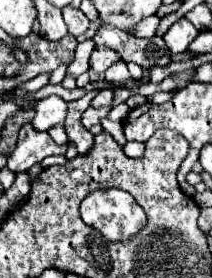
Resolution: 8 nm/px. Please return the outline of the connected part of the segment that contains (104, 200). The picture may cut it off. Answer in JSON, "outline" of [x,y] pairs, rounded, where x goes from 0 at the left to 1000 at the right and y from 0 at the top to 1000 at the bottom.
{"outline":[[[453,683],[377,734],[406,806],[472,827],[519,871],[594,871],[689,813],[689,770],[585,683]]]}

